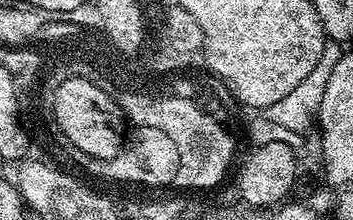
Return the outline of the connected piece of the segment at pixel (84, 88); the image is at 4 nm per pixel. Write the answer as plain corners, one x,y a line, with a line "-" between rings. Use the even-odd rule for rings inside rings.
72,76
68,84
63,85
63,88
60,88
60,90
58,90
57,97
55,99
52,99
49,105
51,105
52,110
55,111
55,114
53,114
54,122
59,122
60,124
63,124
62,129
64,131
64,141
66,141
67,144
71,143
77,151
84,152
84,157
95,157
97,159
111,159
120,151
122,151
122,149
125,147
125,132
123,136
123,124
125,125
125,117
123,112
121,112
118,105
116,105
114,101
111,100
109,94
103,93
102,90
98,88
96,84
88,84
83,76

